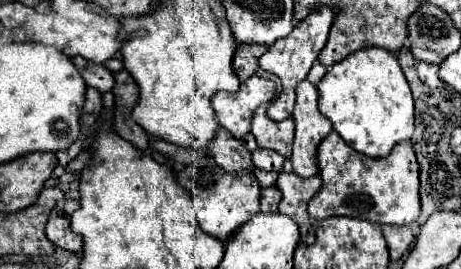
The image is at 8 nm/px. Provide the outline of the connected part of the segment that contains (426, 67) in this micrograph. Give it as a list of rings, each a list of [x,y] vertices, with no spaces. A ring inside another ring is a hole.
[[[419,62],[417,64],[417,74],[429,88],[443,88],[445,86],[443,80],[439,80],[439,66],[437,64]]]

